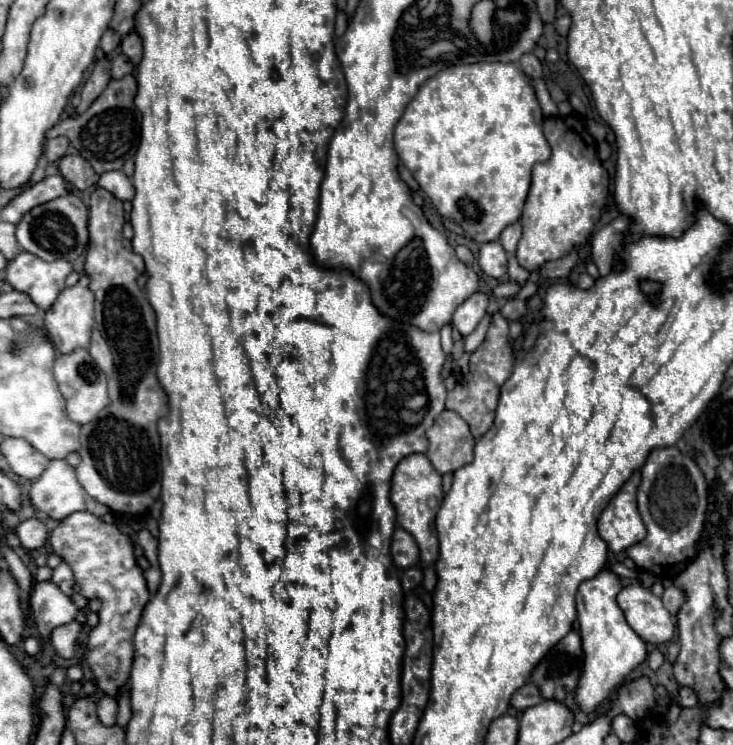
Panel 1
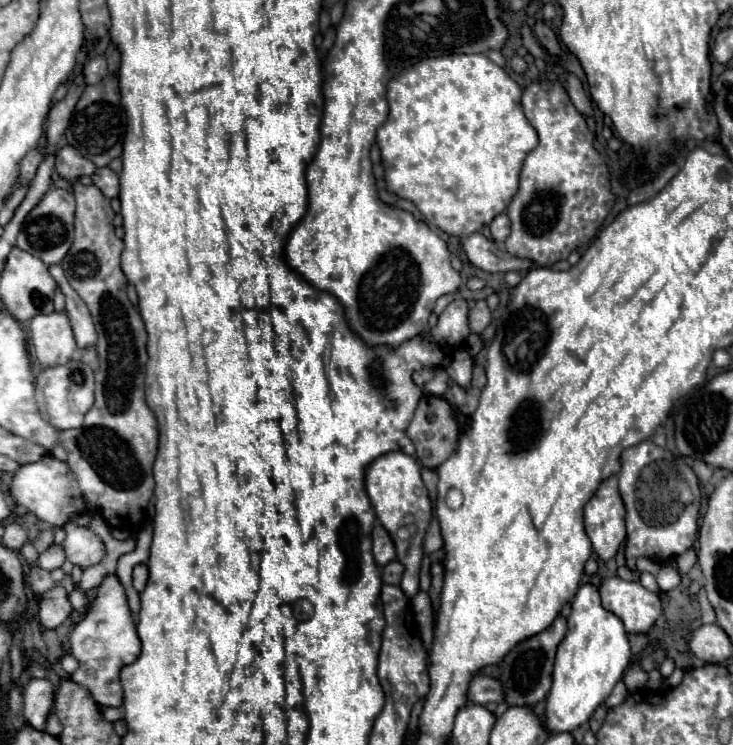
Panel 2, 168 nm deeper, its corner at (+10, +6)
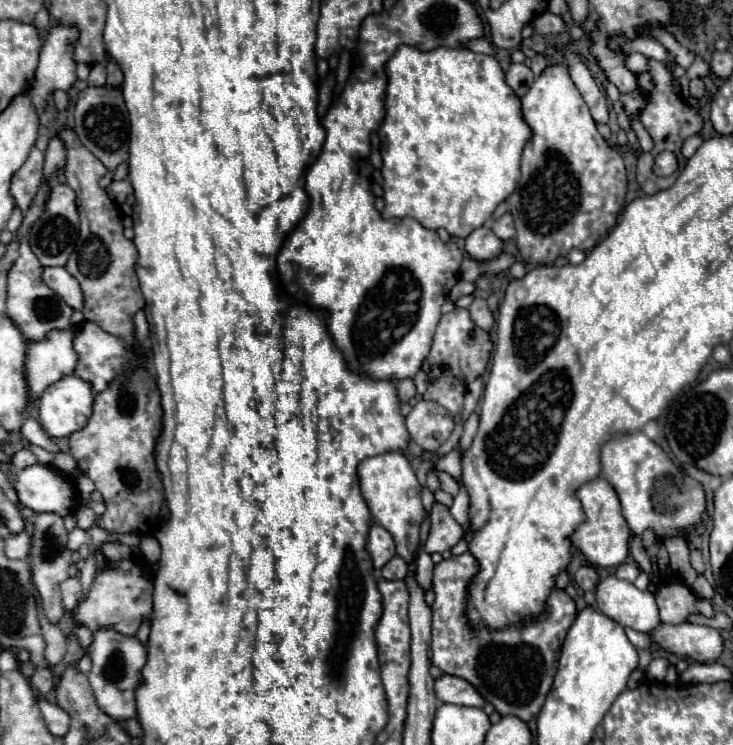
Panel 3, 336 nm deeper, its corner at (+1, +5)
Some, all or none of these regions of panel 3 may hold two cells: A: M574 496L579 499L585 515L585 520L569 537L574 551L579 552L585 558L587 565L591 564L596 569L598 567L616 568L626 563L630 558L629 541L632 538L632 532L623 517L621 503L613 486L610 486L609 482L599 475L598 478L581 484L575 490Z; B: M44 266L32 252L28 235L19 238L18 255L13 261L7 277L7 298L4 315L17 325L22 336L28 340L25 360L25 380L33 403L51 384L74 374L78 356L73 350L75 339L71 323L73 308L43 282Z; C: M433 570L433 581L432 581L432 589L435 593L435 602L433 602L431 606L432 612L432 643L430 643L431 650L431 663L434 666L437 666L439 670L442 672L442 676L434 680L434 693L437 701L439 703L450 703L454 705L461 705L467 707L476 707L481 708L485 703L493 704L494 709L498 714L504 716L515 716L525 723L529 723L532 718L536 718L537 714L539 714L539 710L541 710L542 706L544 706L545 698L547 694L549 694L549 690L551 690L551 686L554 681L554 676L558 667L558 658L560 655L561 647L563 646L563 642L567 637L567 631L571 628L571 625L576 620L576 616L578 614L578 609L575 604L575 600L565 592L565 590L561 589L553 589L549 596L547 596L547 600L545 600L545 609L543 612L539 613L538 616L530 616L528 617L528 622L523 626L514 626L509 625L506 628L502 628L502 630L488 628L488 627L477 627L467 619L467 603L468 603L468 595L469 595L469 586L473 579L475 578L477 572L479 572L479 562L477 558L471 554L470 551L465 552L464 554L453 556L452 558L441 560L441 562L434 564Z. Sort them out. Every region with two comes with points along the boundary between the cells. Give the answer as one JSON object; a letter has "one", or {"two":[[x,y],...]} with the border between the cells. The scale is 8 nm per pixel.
{"A":"one","B":{"two":[[72,330],[52,329],[40,341],[28,343]]},"C":{"two":[[443,674],[448,673],[464,679],[485,702]]}}

